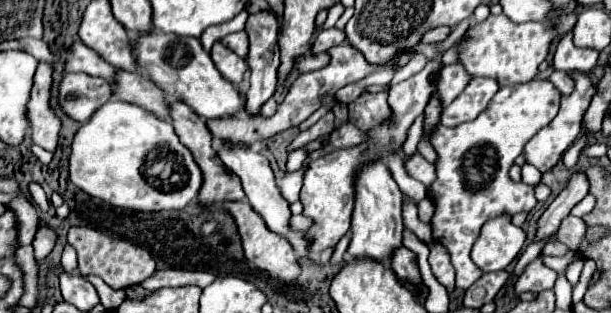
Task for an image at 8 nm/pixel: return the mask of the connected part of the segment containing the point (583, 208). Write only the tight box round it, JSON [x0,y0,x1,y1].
[570,194,595,217]

